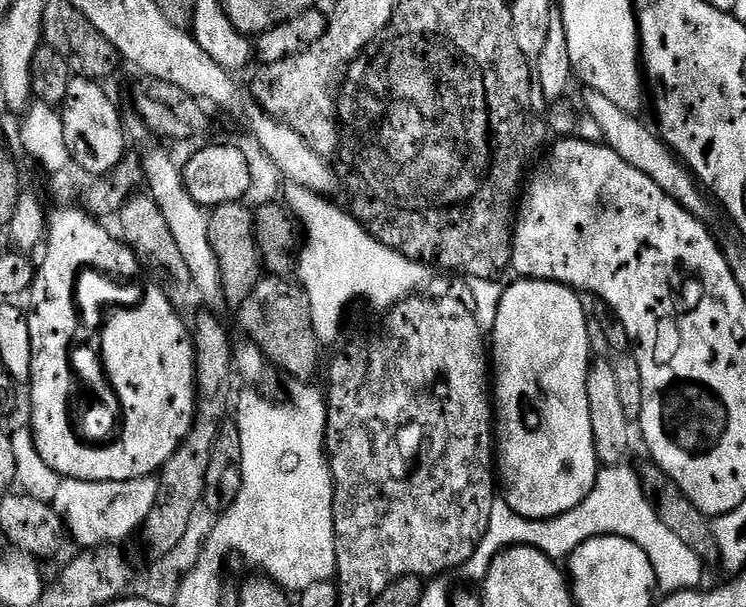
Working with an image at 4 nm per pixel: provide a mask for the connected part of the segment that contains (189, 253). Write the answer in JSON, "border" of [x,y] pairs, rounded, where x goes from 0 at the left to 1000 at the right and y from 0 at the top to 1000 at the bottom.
{"border":[[[204,250],[198,259],[192,259],[190,269],[197,315],[204,329],[212,333],[217,359],[223,359],[223,372],[228,372],[228,386],[233,386],[233,399],[239,399],[239,418],[244,418],[257,453],[256,473],[264,474],[276,493],[294,496],[298,488],[295,440],[279,390],[280,351],[265,333],[260,333],[260,326],[252,318],[252,308],[247,303],[243,272],[236,272],[223,252]]]}

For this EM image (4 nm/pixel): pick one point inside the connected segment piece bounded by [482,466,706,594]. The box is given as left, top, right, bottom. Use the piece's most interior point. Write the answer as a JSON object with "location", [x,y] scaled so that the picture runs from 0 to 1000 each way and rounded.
{"location":[828,832]}

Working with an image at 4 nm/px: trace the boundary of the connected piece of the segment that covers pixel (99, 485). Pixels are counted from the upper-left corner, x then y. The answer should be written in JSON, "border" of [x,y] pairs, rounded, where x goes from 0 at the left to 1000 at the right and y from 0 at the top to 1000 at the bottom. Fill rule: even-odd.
{"border":[[[204,787],[97,794],[83,811],[83,850],[95,888],[98,883],[105,895],[114,896],[114,904],[129,906],[146,893],[169,888],[186,863],[189,868],[210,835],[213,815],[213,796]]]}

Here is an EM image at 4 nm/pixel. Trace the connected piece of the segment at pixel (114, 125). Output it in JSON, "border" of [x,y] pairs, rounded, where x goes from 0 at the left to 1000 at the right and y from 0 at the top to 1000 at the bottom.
{"border":[[[98,124],[94,148],[88,148],[88,161],[83,173],[91,250],[101,275],[119,283],[123,293],[143,292],[169,257],[166,191],[155,180],[154,168],[145,161],[145,152],[139,143],[138,137]]]}

